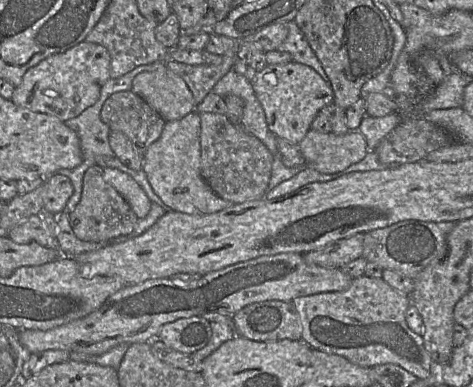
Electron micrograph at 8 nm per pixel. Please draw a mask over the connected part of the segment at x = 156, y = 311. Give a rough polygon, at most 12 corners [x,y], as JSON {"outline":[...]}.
{"outline":[[264,255],[192,282],[126,285],[45,331],[31,354],[101,355],[158,339],[164,324],[253,303],[344,291],[340,268]]}

